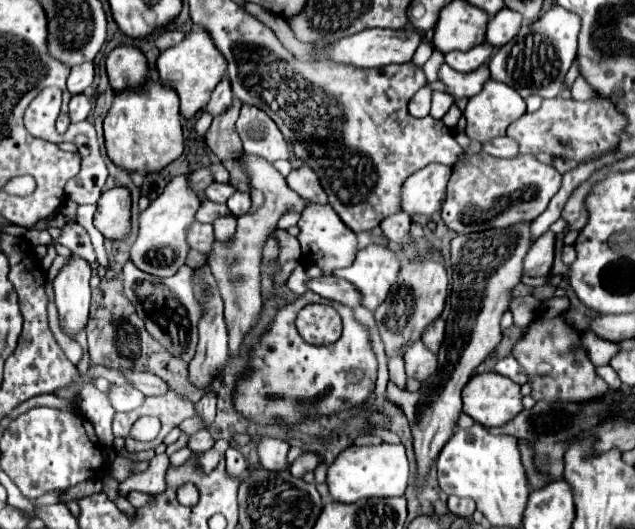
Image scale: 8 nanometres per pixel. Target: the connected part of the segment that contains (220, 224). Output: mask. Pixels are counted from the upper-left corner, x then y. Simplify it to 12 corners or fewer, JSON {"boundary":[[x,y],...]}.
{"boundary":[[228,214],[212,222],[216,240],[232,236],[236,216]]}

